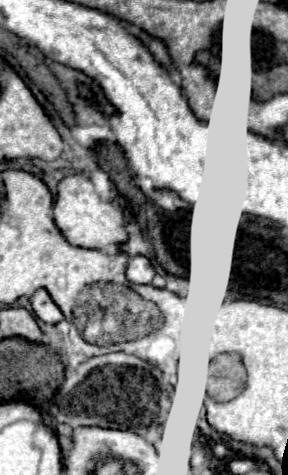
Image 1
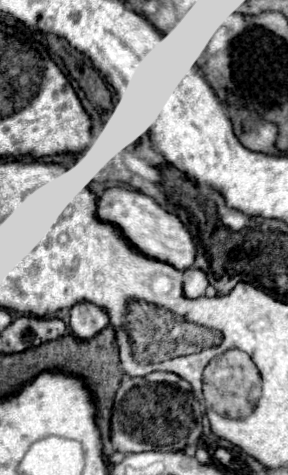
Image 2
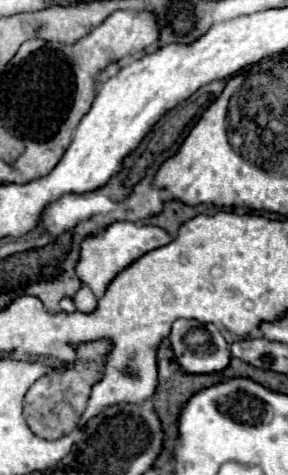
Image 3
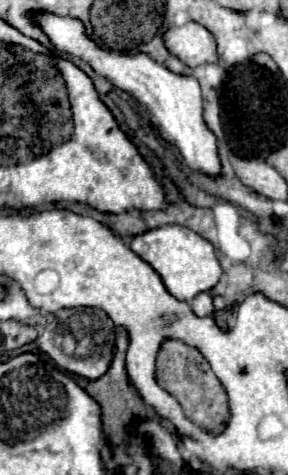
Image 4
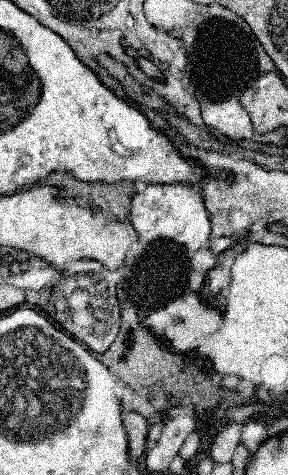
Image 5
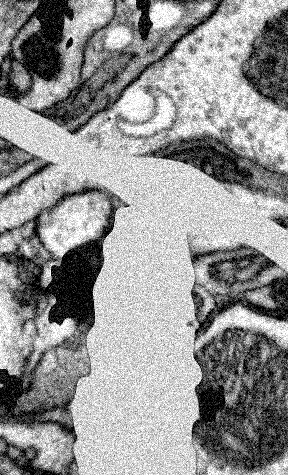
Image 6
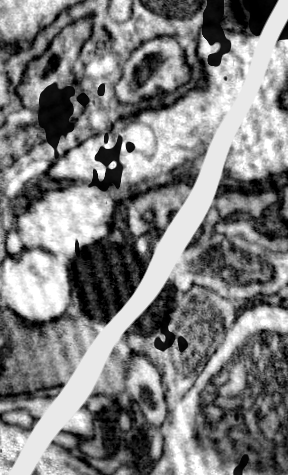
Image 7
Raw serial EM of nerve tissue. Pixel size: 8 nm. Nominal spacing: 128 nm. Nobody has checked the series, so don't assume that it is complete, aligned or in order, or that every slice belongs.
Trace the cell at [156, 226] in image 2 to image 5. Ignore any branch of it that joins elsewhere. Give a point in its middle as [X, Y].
[174, 212]

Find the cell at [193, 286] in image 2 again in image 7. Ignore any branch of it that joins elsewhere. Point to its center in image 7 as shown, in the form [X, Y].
[34, 289]

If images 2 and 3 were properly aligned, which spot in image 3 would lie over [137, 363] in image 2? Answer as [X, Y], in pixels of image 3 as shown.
[151, 389]

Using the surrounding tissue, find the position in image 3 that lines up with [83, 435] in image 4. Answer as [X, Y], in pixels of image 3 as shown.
[179, 436]

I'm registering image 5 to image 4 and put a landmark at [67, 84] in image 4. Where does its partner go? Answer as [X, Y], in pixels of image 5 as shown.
[33, 55]

